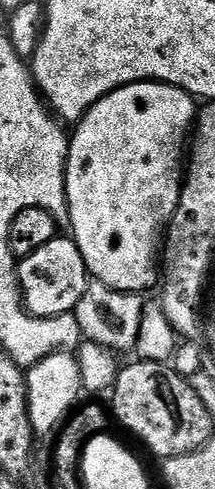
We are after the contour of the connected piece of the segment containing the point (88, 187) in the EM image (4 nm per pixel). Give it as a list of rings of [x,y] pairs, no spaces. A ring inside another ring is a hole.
[[[132,82],[129,86],[121,86],[115,92],[103,96],[81,117],[80,122],[76,123],[74,130],[77,131],[74,134],[72,131],[69,138],[69,158],[65,161],[65,183],[67,184],[67,200],[69,201],[67,221],[73,225],[71,237],[76,242],[90,275],[107,288],[128,294],[144,295],[145,290],[151,289],[153,285],[154,289],[158,285],[159,251],[163,246],[163,235],[166,233],[168,224],[173,219],[175,208],[181,199],[183,163],[187,158],[187,139],[194,129],[198,113],[198,103],[193,95],[188,94],[183,88],[172,86],[166,82]]]

